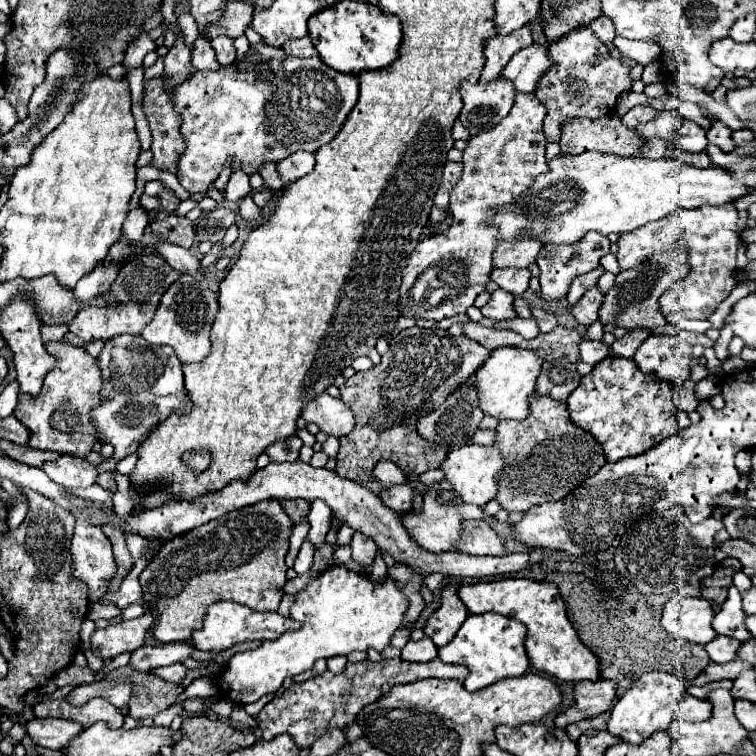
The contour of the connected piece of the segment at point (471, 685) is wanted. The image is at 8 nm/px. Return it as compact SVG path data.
M470 614L454 640L438 650L438 658L450 664L468 666L470 674L464 680L464 686L470 692L486 688L504 678L516 678L526 674L530 660L524 648L526 626L514 618L502 614Z

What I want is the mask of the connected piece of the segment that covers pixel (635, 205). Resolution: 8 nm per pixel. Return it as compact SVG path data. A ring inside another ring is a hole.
M582 152L578 156L560 154L548 160L550 170L544 176L538 176L532 192L526 192L516 200L516 208L508 208L508 212L500 212L500 216L492 218L492 224L500 228L500 240L516 240L520 234L538 236L544 244L576 244L588 230L596 230L602 236L632 232L642 228L646 222L660 220L662 216L672 214L680 208L698 208L702 204L722 206L732 204L738 198L748 194L748 188L736 180L728 170L720 166L696 168L688 164L680 164L676 158L622 158L614 154L598 154L598 152Z

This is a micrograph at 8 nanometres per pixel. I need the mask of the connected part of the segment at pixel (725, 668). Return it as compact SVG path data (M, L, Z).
M732 660L732 664L708 664L700 674L698 678L692 682L696 686L704 686L704 684L710 684L710 682L720 682L720 680L736 680L736 676L744 670L748 670L750 664L744 662L744 660Z

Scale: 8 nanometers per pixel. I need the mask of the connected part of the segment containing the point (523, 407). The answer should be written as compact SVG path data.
M502 346L498 350L490 352L490 358L482 364L482 368L474 374L474 384L480 394L480 408L484 408L484 414L496 416L496 418L512 418L512 420L524 420L528 416L528 398L536 392L536 378L542 368L542 358L528 348L510 348Z

